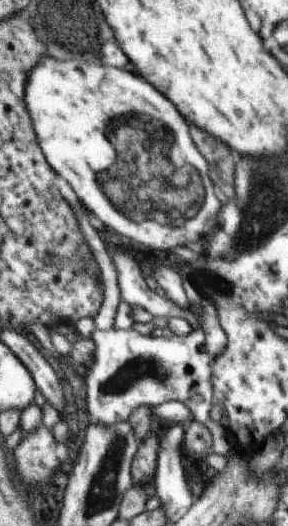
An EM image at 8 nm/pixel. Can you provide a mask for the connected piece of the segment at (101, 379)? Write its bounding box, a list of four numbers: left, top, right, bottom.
[85,319,218,425]

